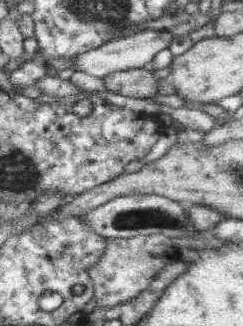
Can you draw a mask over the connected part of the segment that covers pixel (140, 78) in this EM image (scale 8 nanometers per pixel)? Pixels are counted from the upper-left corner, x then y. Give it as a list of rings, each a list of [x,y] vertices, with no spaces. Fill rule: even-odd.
[[[148,67],[111,73],[103,77],[103,81],[112,93],[128,97],[149,98],[158,94],[158,77]]]

